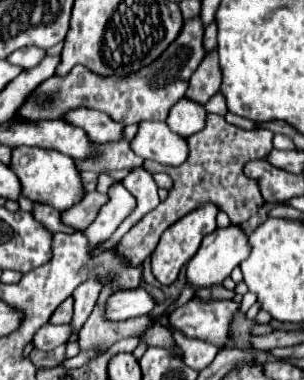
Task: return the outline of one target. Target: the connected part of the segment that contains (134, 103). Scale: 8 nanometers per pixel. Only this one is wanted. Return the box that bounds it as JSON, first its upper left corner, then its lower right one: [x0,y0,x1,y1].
[17,17,205,125]

